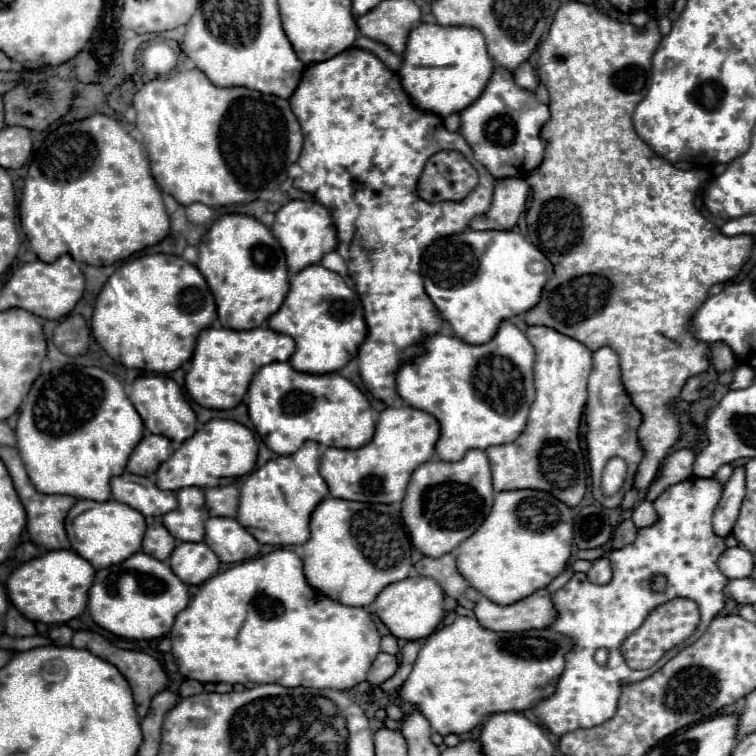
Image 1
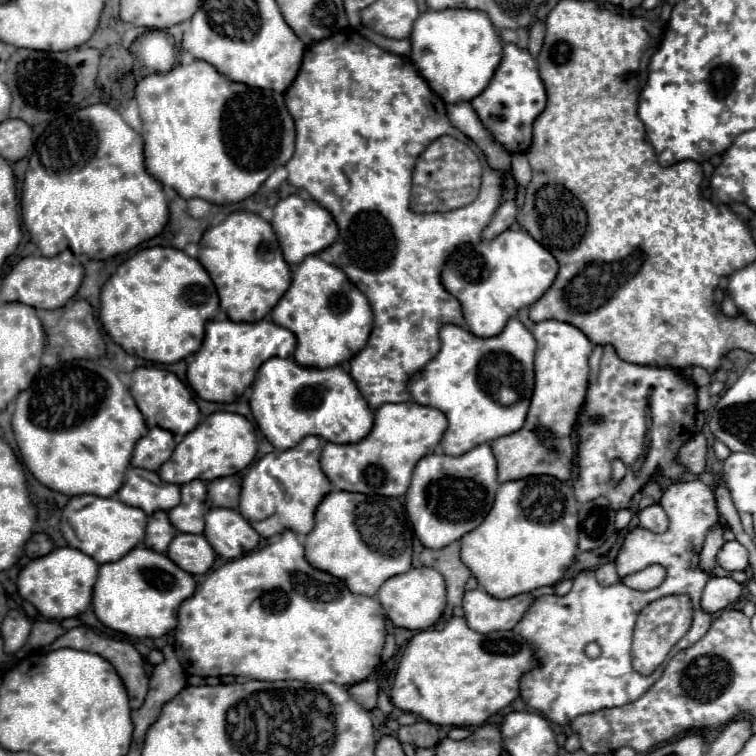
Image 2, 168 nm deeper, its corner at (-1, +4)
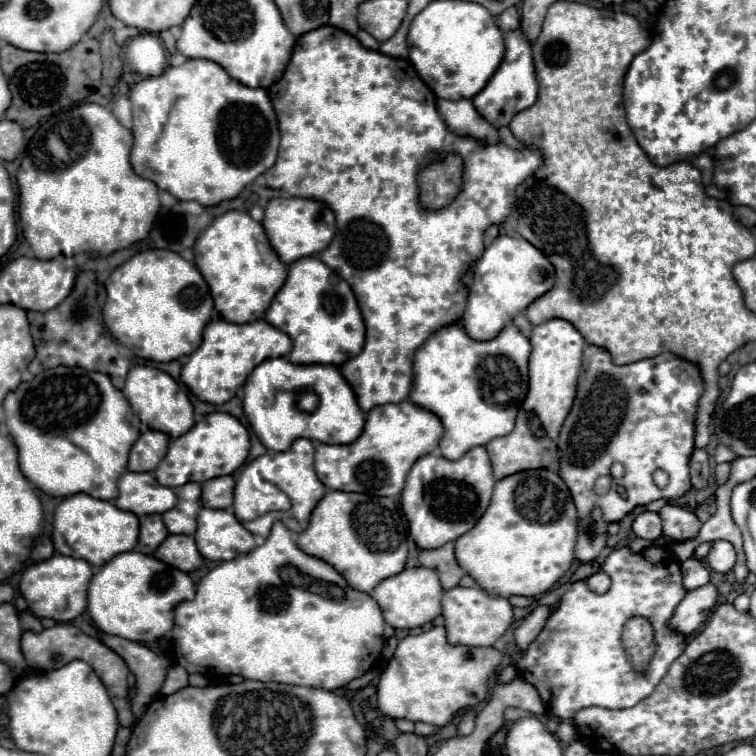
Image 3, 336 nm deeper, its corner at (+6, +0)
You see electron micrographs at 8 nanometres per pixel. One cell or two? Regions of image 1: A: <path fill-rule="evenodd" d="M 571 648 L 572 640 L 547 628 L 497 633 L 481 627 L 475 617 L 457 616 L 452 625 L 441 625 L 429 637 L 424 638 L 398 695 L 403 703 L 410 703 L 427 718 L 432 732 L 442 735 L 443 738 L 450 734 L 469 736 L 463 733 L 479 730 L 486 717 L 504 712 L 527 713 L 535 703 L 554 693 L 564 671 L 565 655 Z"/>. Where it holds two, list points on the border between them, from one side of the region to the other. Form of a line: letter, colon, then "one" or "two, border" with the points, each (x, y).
A: one

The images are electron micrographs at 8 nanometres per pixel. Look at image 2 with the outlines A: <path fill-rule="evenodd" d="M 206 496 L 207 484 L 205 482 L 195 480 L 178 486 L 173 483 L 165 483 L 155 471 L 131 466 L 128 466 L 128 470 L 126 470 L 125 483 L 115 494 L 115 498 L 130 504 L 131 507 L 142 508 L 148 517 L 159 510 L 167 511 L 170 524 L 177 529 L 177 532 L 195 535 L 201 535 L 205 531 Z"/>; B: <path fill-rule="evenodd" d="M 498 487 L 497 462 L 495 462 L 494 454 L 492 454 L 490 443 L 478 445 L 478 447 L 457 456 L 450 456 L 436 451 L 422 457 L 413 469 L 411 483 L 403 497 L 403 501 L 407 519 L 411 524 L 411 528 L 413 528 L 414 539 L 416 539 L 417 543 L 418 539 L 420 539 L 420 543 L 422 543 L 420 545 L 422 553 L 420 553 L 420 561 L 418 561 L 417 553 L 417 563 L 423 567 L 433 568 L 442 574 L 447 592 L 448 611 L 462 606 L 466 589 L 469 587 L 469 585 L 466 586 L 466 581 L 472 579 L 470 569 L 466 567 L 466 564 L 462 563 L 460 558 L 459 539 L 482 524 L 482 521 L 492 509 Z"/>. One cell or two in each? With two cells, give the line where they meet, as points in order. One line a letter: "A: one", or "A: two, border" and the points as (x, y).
A: two, border (181, 486), (180, 502), (167, 511)
B: two, border (458, 542), (452, 542), (440, 549), (422, 548)

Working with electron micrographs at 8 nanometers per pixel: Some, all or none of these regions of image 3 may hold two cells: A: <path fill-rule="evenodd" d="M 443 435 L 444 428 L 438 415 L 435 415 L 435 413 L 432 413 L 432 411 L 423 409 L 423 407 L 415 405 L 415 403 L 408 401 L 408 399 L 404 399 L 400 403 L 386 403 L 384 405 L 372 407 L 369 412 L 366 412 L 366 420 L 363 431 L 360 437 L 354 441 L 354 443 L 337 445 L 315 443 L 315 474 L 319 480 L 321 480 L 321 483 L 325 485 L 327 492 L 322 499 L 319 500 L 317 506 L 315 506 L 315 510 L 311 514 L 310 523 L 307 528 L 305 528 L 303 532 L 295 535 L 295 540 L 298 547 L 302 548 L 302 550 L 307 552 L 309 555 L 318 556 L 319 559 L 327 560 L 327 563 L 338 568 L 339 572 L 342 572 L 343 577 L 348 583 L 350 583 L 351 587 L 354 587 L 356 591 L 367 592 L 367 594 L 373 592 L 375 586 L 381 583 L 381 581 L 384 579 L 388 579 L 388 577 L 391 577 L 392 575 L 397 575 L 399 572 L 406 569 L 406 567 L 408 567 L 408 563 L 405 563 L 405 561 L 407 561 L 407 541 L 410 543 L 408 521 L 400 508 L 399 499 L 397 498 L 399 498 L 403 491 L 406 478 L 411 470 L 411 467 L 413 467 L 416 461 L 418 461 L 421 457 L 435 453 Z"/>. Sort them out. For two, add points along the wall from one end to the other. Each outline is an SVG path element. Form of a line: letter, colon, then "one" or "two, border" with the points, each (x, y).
A: two, border (327, 490), (337, 489), (397, 497)

